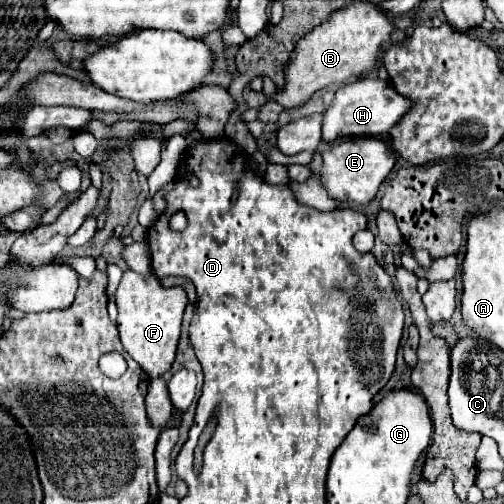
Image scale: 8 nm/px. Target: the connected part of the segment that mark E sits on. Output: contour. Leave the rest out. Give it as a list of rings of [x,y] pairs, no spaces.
[[[351,138],[323,152],[321,176],[327,192],[341,202],[369,204],[395,166],[395,152],[381,138]]]

